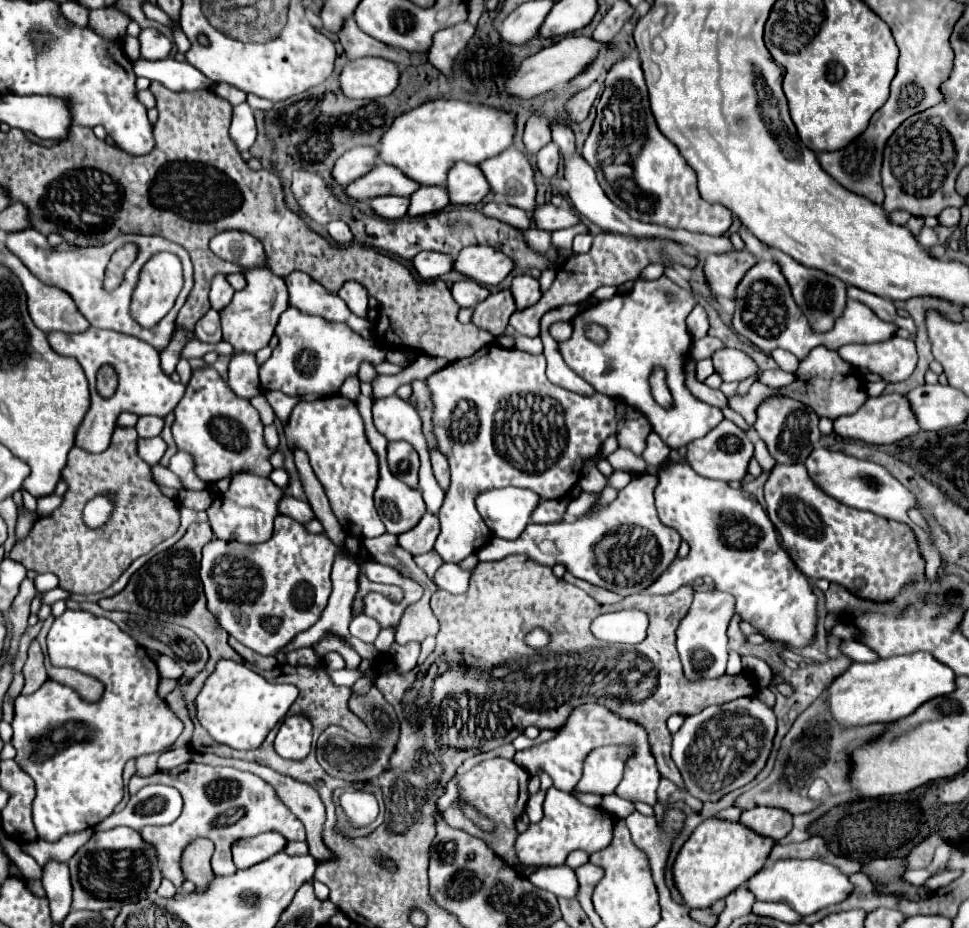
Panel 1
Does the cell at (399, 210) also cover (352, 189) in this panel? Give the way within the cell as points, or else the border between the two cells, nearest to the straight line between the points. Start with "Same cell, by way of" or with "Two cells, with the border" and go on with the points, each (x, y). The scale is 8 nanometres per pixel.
Two cells, with the border (368, 203), (370, 199), (373, 199), (375, 196), (395, 195), (410, 197)

